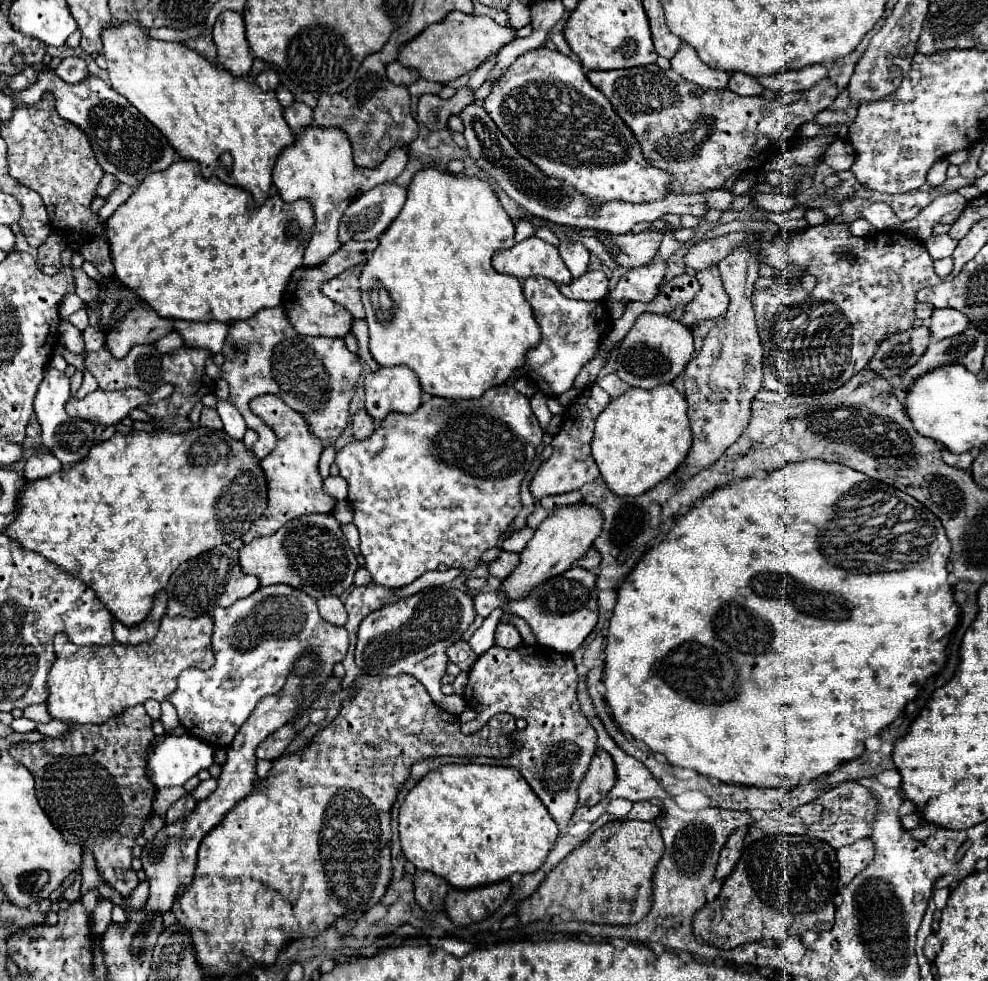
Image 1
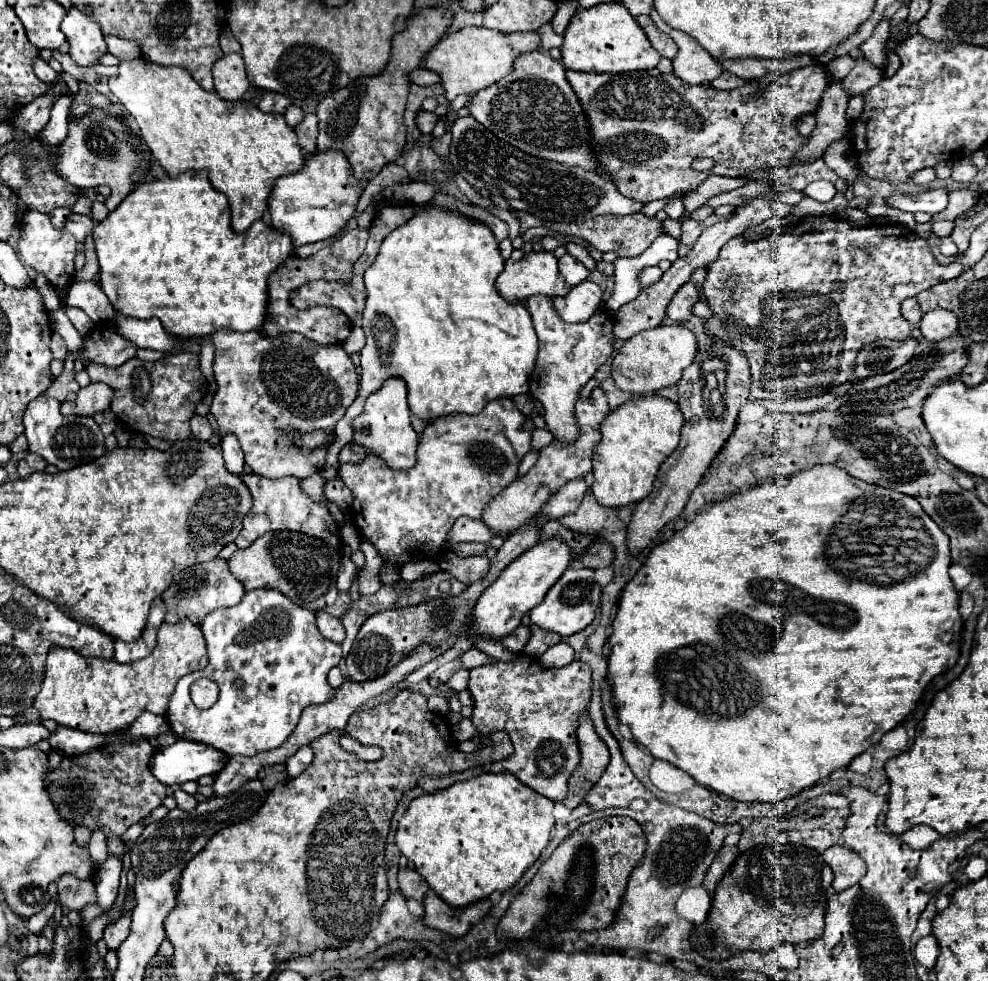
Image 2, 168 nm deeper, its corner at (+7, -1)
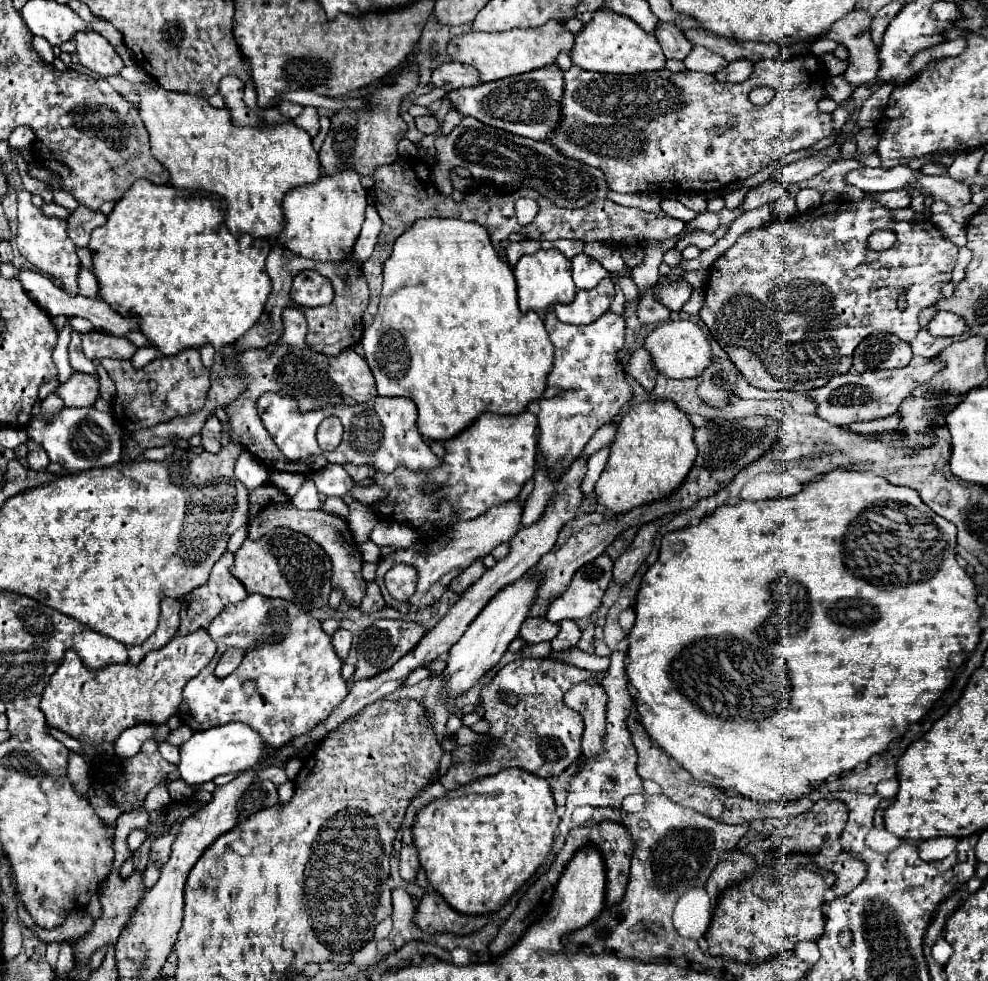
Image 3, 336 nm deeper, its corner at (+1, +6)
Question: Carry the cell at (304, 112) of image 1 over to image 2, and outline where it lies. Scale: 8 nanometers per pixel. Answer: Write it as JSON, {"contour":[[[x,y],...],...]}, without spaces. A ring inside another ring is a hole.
{"contour":[[[306,114],[302,124],[294,130],[298,136],[298,144],[306,154],[316,152],[316,136],[318,136],[318,118],[314,114]]]}

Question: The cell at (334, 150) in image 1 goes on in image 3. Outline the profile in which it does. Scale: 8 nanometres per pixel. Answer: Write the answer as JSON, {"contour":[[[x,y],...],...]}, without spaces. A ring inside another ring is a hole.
{"contour":[[[344,169],[342,173],[334,173],[334,177],[322,175],[316,185],[300,185],[298,189],[290,189],[282,205],[284,229],[276,237],[276,243],[286,245],[294,253],[308,259],[338,261],[338,257],[354,247],[368,201],[358,173],[354,173],[354,169]]]}

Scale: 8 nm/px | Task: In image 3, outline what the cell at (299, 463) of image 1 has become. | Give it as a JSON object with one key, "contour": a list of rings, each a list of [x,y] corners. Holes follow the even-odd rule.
{"contour":[[[266,483],[258,489],[254,489],[250,493],[250,513],[248,513],[248,539],[260,539],[264,533],[268,533],[270,529],[274,527],[288,527],[292,531],[300,531],[308,537],[312,537],[316,543],[320,543],[324,547],[324,551],[330,555],[332,559],[332,565],[334,565],[334,571],[332,571],[332,583],[334,587],[340,587],[344,593],[346,593],[346,601],[350,601],[352,605],[360,605],[362,597],[364,597],[364,591],[366,591],[366,583],[362,579],[362,555],[358,549],[358,543],[354,541],[352,533],[350,533],[350,527],[348,527],[348,521],[344,517],[338,517],[338,515],[332,515],[332,513],[326,513],[322,509],[314,509],[314,511],[302,511],[302,509],[296,509],[286,493],[282,493],[280,489],[274,489],[274,485]]]}

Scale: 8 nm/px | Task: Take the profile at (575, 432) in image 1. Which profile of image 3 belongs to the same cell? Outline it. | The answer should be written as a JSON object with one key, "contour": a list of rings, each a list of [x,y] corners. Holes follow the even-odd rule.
{"contour":[[[518,499],[506,501],[502,505],[496,505],[494,509],[488,509],[486,513],[482,513],[482,517],[476,517],[474,521],[458,521],[458,523],[450,525],[452,533],[450,533],[450,539],[446,539],[446,541],[418,543],[418,545],[414,545],[414,547],[410,547],[406,551],[394,551],[388,557],[382,557],[380,563],[378,563],[378,571],[376,571],[376,583],[382,589],[384,601],[390,607],[400,609],[400,611],[408,611],[408,609],[416,611],[420,607],[432,605],[436,599],[440,599],[444,589],[450,585],[450,581],[458,573],[462,573],[476,559],[488,555],[496,545],[504,543],[504,541],[510,541],[514,537],[514,533],[518,533],[520,519],[522,519],[522,509],[524,509],[524,503],[520,503]],[[398,563],[406,563],[406,565],[410,565],[410,567],[414,567],[418,571],[416,593],[408,601],[394,601],[394,597],[384,587],[384,575]]]}

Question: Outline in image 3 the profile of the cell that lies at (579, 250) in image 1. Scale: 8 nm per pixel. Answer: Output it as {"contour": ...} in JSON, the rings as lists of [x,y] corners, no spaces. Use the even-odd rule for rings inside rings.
{"contour":[[[580,253],[570,259],[572,261],[572,275],[578,289],[594,289],[602,277],[610,277],[610,273],[586,253]]]}

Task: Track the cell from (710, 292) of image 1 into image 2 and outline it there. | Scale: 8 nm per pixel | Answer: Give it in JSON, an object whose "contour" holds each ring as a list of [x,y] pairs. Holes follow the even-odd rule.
{"contour":[[[692,282],[684,284],[668,304],[666,316],[674,322],[684,322],[692,316],[692,306],[698,302],[698,290]]]}

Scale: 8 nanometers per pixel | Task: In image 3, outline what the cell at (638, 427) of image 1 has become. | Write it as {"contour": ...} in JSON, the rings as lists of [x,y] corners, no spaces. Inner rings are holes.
{"contour":[[[650,399],[632,405],[622,421],[618,423],[616,439],[610,443],[610,457],[606,463],[606,469],[602,471],[600,479],[596,481],[596,501],[612,513],[626,513],[634,509],[636,505],[650,503],[654,499],[660,499],[668,493],[672,493],[682,479],[688,475],[692,463],[696,457],[696,445],[694,445],[694,425],[690,423],[688,415],[674,405],[674,401],[662,401],[662,399]]]}

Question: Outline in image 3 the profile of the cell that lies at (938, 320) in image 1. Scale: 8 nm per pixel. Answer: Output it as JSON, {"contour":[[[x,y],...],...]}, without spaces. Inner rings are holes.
{"contour":[[[938,311],[936,317],[928,325],[928,333],[934,337],[950,337],[950,335],[962,335],[966,331],[966,323],[962,317],[950,311]]]}

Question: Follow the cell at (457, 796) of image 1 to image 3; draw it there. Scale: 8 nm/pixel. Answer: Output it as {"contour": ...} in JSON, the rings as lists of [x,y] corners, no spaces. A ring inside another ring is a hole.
{"contour":[[[506,769],[494,777],[480,777],[470,785],[460,785],[422,807],[412,823],[412,843],[418,849],[420,865],[426,871],[432,889],[438,891],[452,909],[466,915],[486,915],[500,909],[542,865],[552,849],[558,821],[560,817],[556,813],[554,795],[550,793],[550,783],[524,769]]]}

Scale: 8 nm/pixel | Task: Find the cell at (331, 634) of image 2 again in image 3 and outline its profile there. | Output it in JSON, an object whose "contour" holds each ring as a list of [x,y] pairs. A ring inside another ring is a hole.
{"contour":[[[338,629],[334,635],[332,635],[332,643],[334,643],[334,649],[336,653],[346,659],[348,651],[350,651],[350,643],[352,643],[352,633],[348,629]]]}

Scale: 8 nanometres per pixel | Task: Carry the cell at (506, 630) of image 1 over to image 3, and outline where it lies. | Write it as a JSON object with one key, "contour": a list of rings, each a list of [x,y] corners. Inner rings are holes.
{"contour":[[[528,617],[520,629],[520,639],[526,645],[534,645],[540,641],[550,641],[558,633],[558,625],[546,621],[546,617]]]}

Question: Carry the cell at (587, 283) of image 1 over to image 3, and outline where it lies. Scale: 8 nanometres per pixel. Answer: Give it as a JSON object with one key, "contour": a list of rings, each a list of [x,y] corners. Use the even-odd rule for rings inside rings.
{"contour":[[[606,277],[590,291],[576,291],[576,297],[570,305],[554,305],[554,311],[562,323],[588,325],[608,311],[612,299],[614,299],[614,281]]]}

